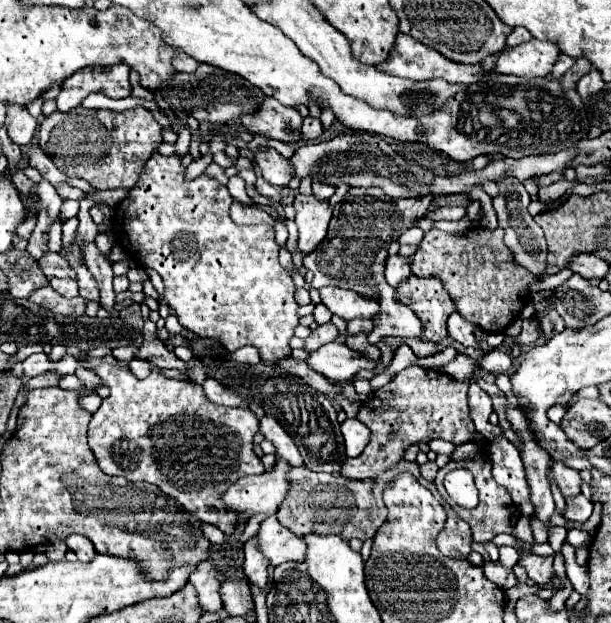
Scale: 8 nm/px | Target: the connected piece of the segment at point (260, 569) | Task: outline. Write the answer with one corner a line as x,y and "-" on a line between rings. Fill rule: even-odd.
251,538
247,544
245,544
245,564
243,564
243,572
247,576
247,580
261,588
261,590
267,590
269,588
269,580
267,580
267,560
265,556
261,556
261,552
257,550
257,542
255,538

